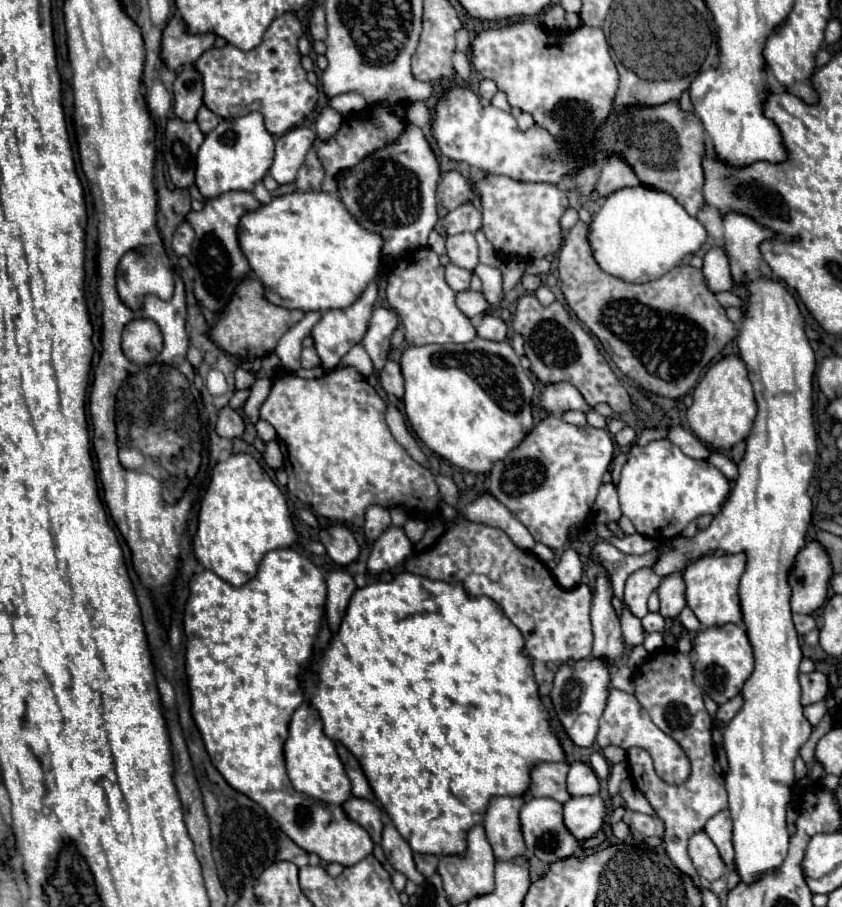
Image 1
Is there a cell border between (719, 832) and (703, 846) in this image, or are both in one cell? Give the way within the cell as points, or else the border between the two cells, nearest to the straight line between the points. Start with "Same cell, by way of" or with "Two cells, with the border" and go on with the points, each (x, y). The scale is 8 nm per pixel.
Two cells, with the border (704, 830), (711, 838), (711, 841), (717, 846), (728, 870)

